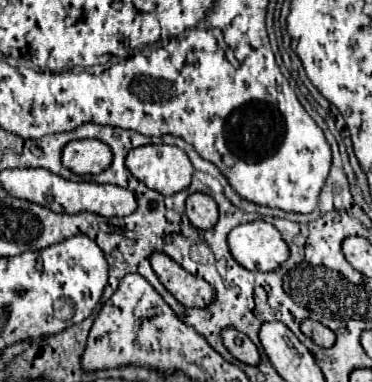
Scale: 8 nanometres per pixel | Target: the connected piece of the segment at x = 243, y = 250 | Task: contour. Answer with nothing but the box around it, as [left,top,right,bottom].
[228,221,290,271]

